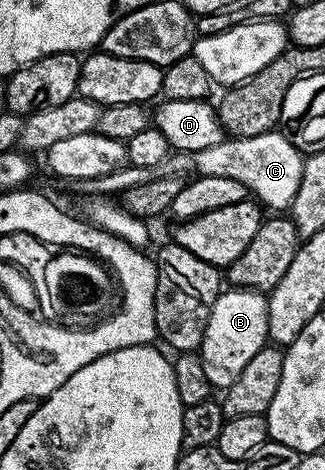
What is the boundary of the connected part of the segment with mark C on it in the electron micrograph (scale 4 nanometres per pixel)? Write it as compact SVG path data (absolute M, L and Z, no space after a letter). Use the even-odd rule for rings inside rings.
M274 129L262 136L246 136L245 138L228 136L223 142L214 144L211 148L202 148L202 152L189 154L176 152L154 168L138 168L125 164L119 170L106 172L106 176L81 178L78 186L84 196L122 196L126 188L135 188L136 185L146 184L146 180L155 178L177 176L215 178L242 184L253 199L259 200L265 207L268 205L272 209L269 211L284 212L291 207L294 196L298 192L298 184L302 184L304 159L305 155L298 148L294 148L290 140L286 140L283 132Z

